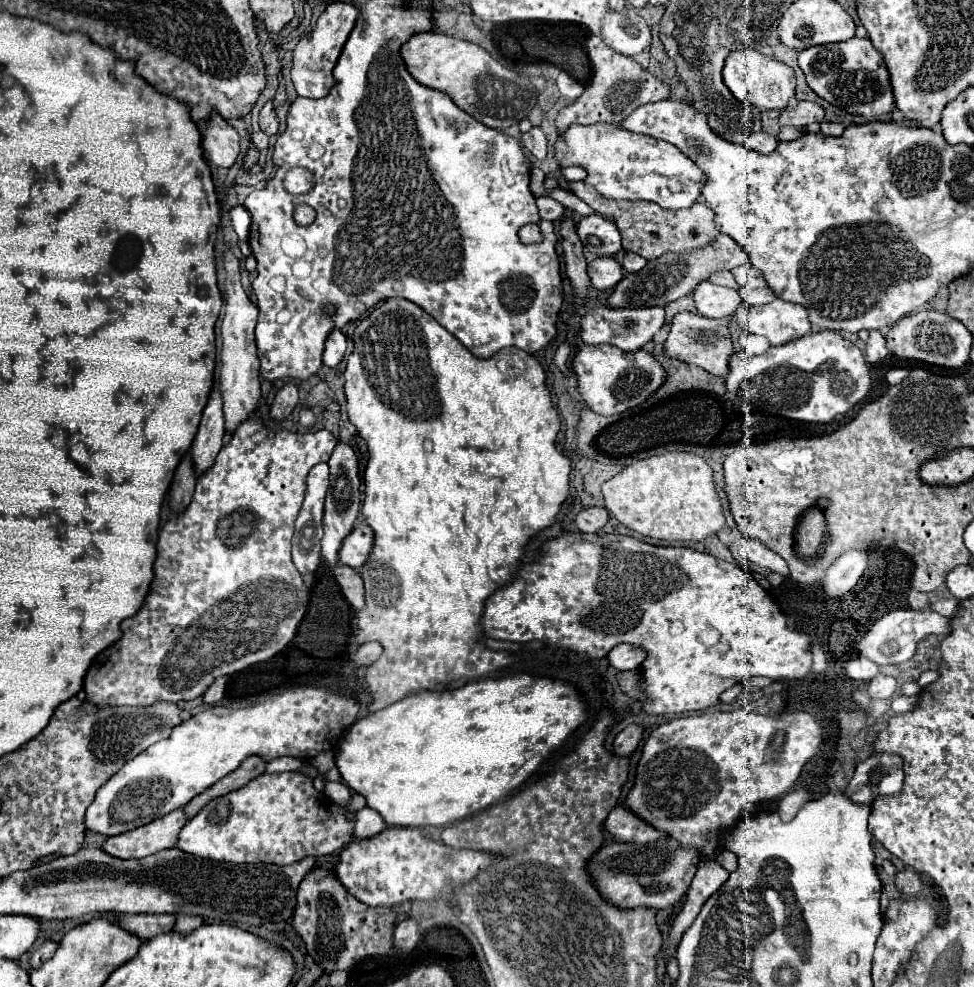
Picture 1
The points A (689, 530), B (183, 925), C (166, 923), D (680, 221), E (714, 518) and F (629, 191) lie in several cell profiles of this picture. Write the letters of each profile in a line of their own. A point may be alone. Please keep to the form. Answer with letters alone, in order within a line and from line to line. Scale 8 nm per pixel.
A E
B
C
D
F

